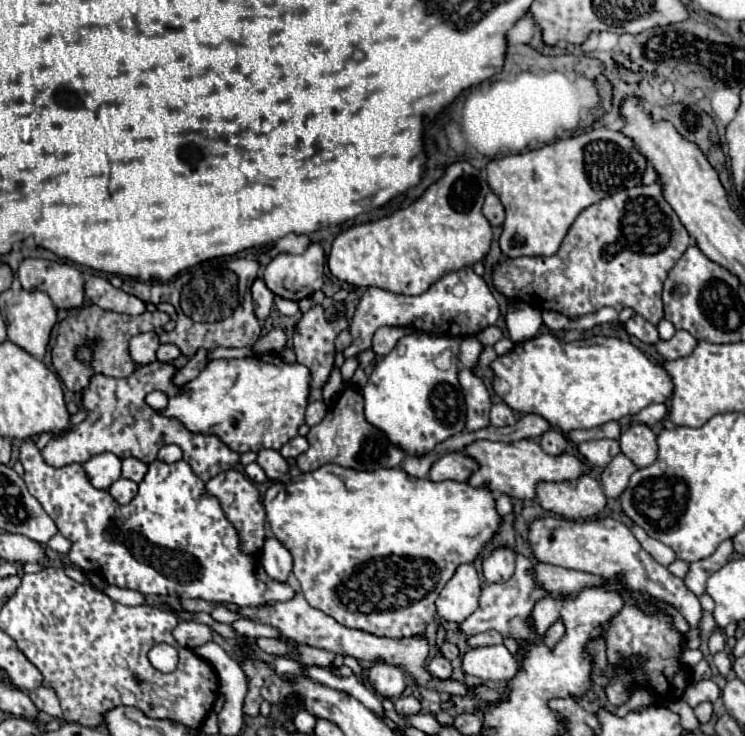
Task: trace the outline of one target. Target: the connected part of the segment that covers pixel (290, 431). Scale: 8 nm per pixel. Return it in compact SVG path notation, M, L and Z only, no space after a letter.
M276 353L246 359L216 359L210 361L196 379L188 381L178 395L170 397L168 407L160 411L160 415L176 417L192 433L216 435L224 445L228 445L232 451L240 455L246 451L258 453L260 449L280 451L282 445L286 445L290 439L298 435L298 427L304 423L308 393L310 393L310 371L300 363L288 365Z

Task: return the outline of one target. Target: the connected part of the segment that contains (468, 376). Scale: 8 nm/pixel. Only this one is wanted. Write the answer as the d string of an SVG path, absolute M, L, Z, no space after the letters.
M460 369L460 385L466 399L466 431L478 431L490 425L490 393L480 377L470 369Z

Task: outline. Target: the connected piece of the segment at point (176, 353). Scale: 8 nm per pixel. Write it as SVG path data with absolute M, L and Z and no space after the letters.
M160 345L158 351L156 351L156 357L158 357L158 361L162 361L162 363L170 363L170 361L174 361L176 357L180 357L180 349L178 349L176 345Z

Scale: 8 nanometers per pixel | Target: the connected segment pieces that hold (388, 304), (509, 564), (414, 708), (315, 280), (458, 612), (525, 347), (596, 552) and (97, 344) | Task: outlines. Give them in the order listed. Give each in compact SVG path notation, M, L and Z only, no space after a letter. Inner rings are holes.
M462 267L458 271L446 273L442 279L438 279L426 293L408 297L398 295L386 289L368 287L364 297L360 299L356 313L350 321L350 333L354 337L354 343L344 349L346 357L354 357L356 353L370 349L370 339L374 331L382 325L390 327L414 327L424 329L428 333L444 333L448 337L464 337L464 335L476 335L480 329L494 325L500 317L498 303L486 285L486 281L472 271L472 267Z
M498 549L484 559L484 579L488 583L504 583L514 575L516 555L510 549Z
M412 695L410 697L398 697L394 701L394 707L396 707L396 713L400 717L404 717L404 719L408 719L410 715L420 713L420 701L416 697L412 697Z
M312 243L302 255L282 253L264 269L266 287L284 299L302 301L324 285L324 249Z
M460 565L448 585L436 599L438 615L452 623L462 623L470 613L478 609L482 583L472 565Z
M542 333L524 343L516 343L508 355L496 357L490 367L494 371L494 391L506 405L516 413L536 413L552 427L560 427L564 431L592 429L620 417L634 415L652 403L666 403L672 395L668 373L660 365L652 363L634 343L618 337L596 337L596 343L564 343L552 333Z
M540 517L530 523L528 543L540 563L550 563L550 565L566 567L566 569L576 569L576 571L588 571L588 573L600 575L608 581L622 579L622 583L628 589L644 591L650 597L670 603L690 623L690 631L684 635L686 647L688 649L700 647L698 623L702 617L702 607L700 607L698 597L692 591L688 591L688 587L684 585L682 579L674 577L664 565L656 563L642 549L638 539L632 535L632 531L624 523L620 523L612 517L594 517L594 519L586 519L586 521Z
M96 305L82 307L74 315L68 315L64 321L60 321L56 345L52 349L52 365L58 373L58 377L64 381L66 389L70 389L74 393L84 391L84 387L88 387L92 375L128 377L136 369L136 363L130 357L120 357L120 353L122 355L128 353L130 337L144 333L144 331L152 331L152 329L156 329L156 325L152 321L152 313L148 313L148 311L138 315L138 317L132 317L132 315L120 315L120 313L104 311ZM82 347L92 349L90 363L78 361L76 351Z

